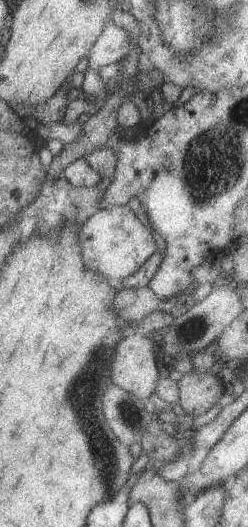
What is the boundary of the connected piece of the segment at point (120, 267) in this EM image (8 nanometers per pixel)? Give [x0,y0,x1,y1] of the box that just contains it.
[80,206,156,284]

